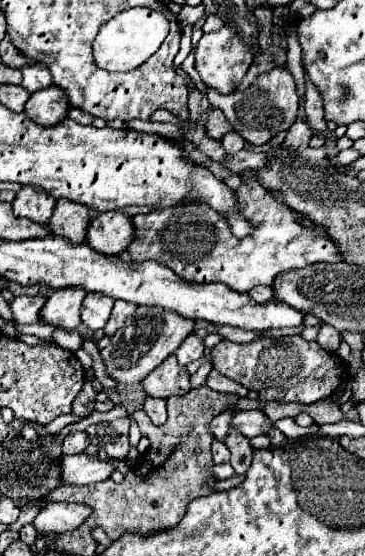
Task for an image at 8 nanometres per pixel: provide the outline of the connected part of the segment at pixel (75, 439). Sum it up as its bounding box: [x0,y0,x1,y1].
[63,431,89,455]

